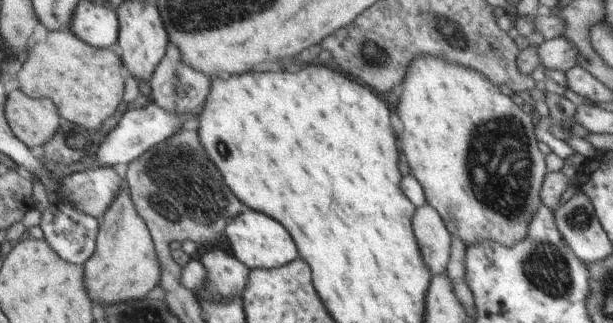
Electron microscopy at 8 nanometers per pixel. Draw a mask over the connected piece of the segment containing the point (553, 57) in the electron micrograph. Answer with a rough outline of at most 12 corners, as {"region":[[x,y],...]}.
{"region":[[565,37],[540,39],[543,68],[566,73],[579,65],[579,49]]}

